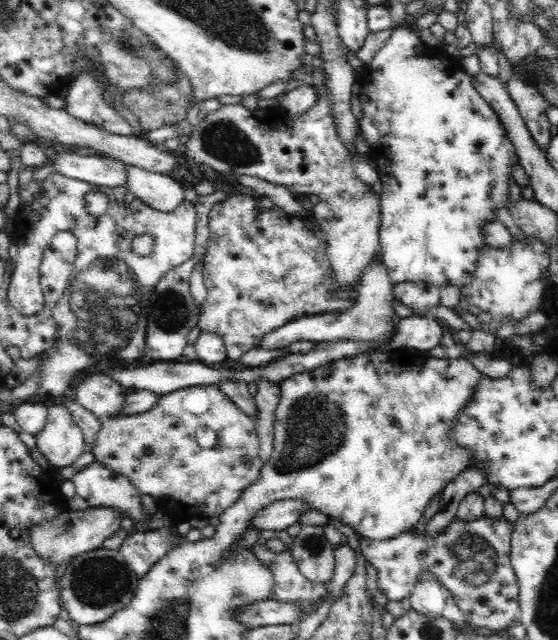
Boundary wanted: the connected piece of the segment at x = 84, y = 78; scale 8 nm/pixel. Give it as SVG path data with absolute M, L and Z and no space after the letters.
M79 71L71 80L64 109L67 113L73 113L73 116L99 126L107 132L147 137L147 131L134 129L103 99L102 88L95 81L93 73L89 73L89 71Z

